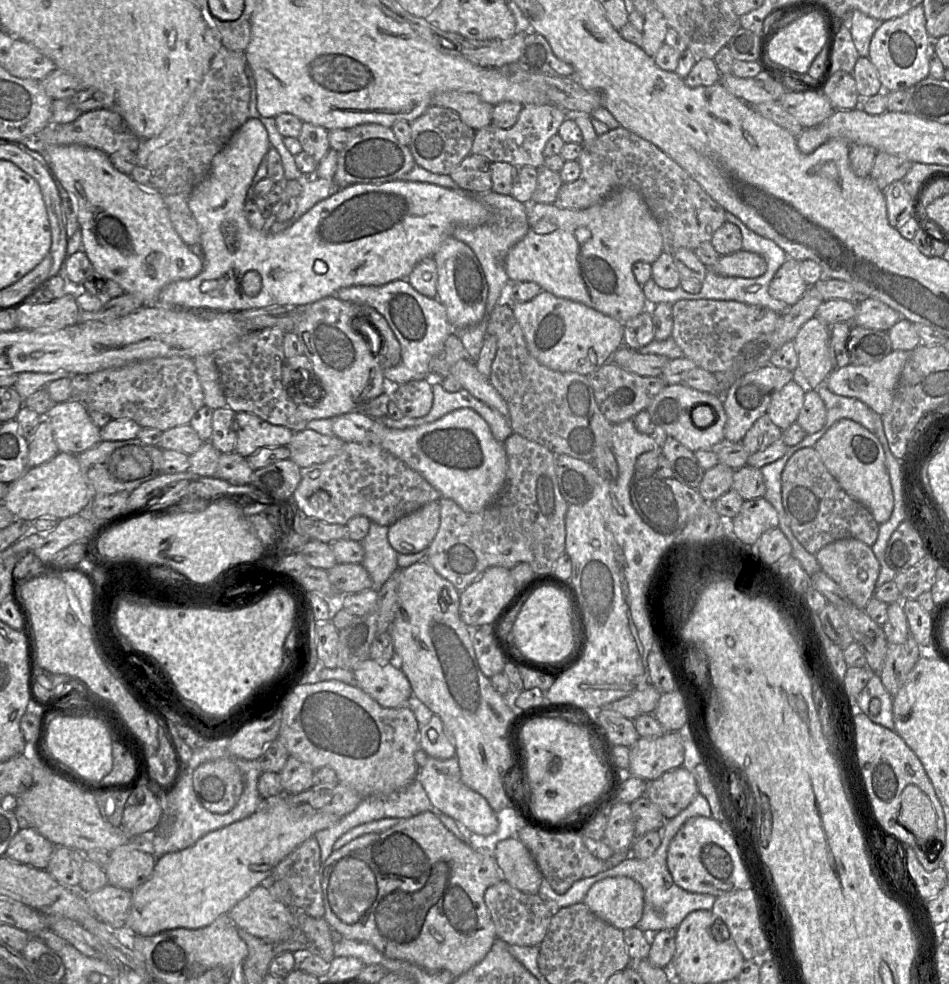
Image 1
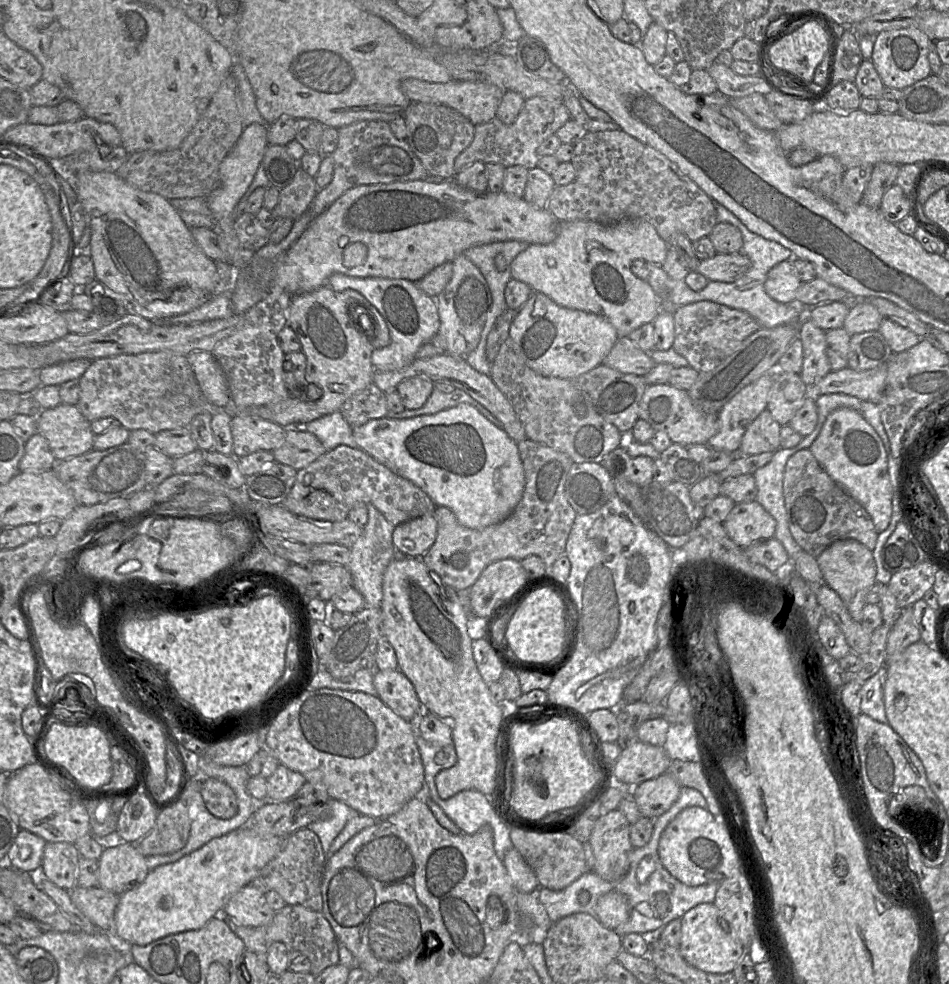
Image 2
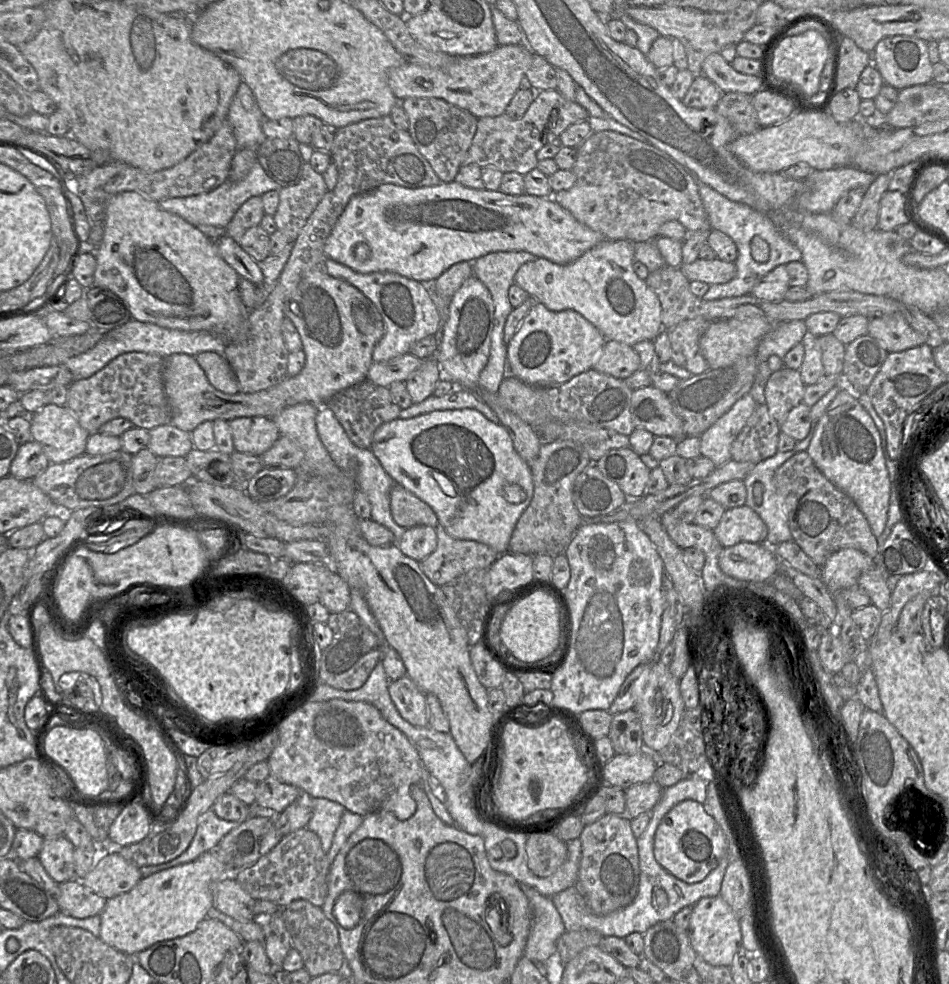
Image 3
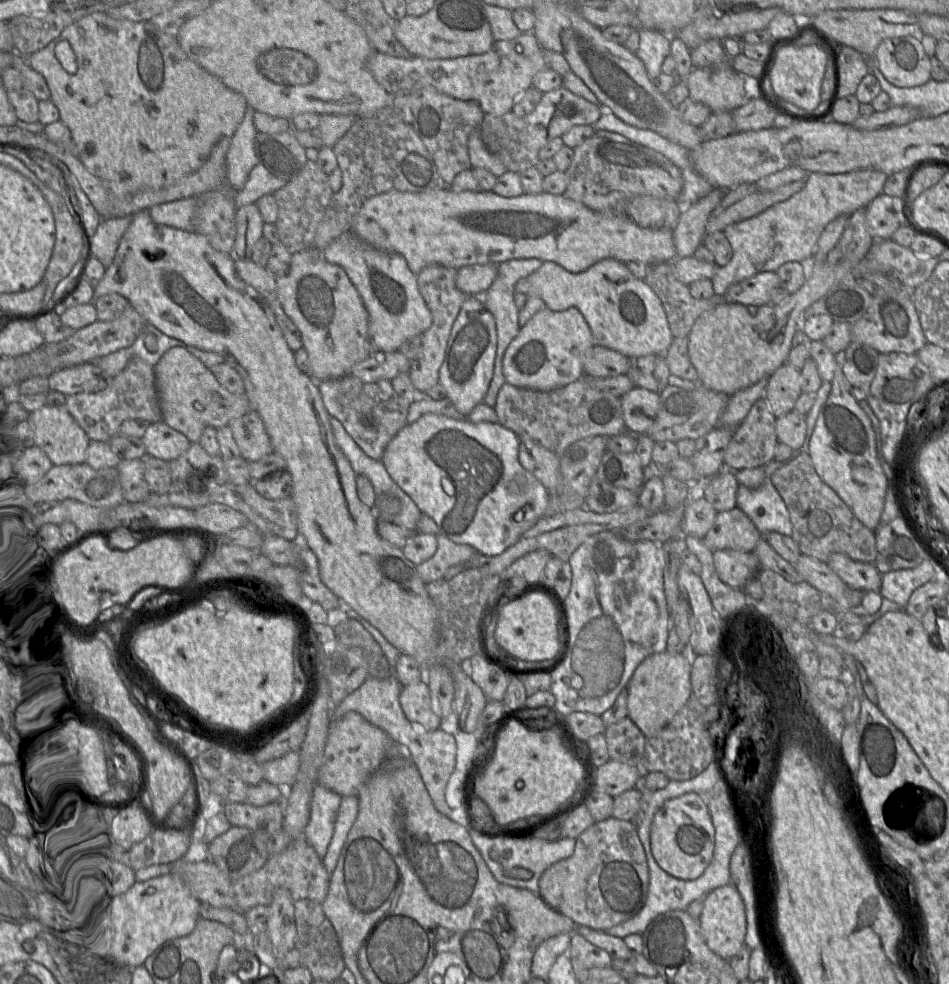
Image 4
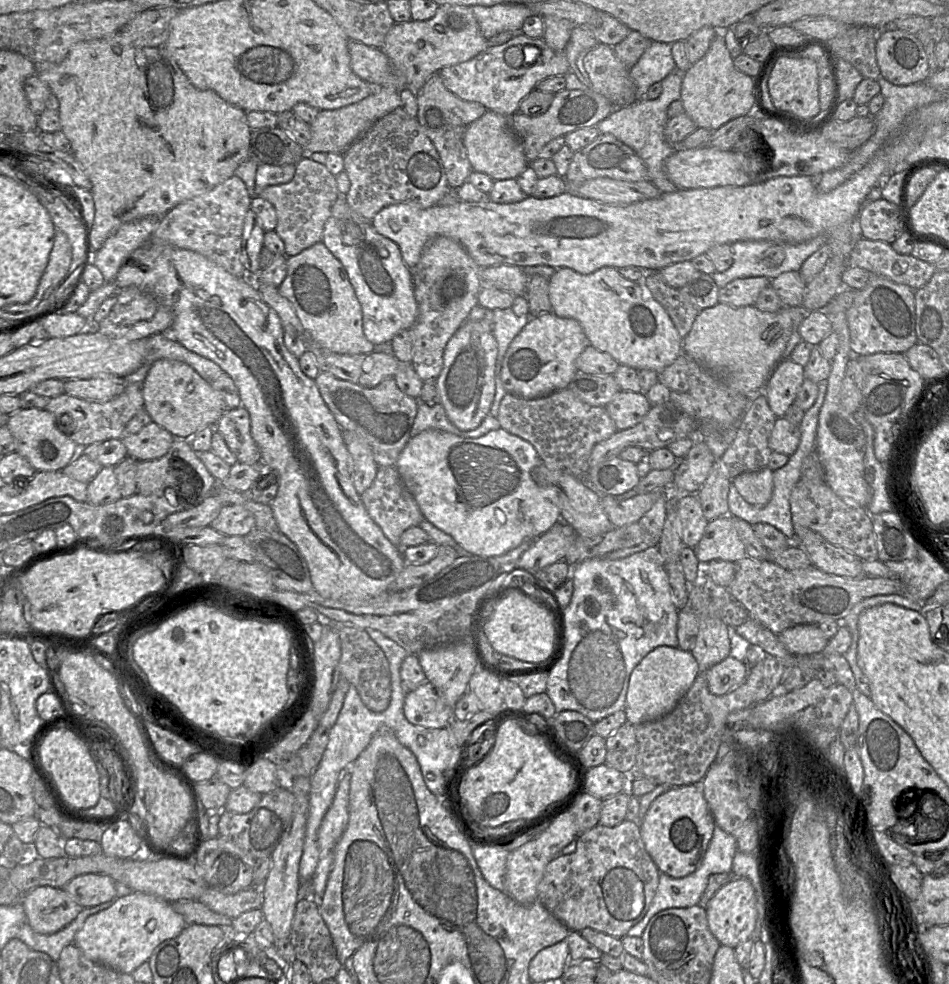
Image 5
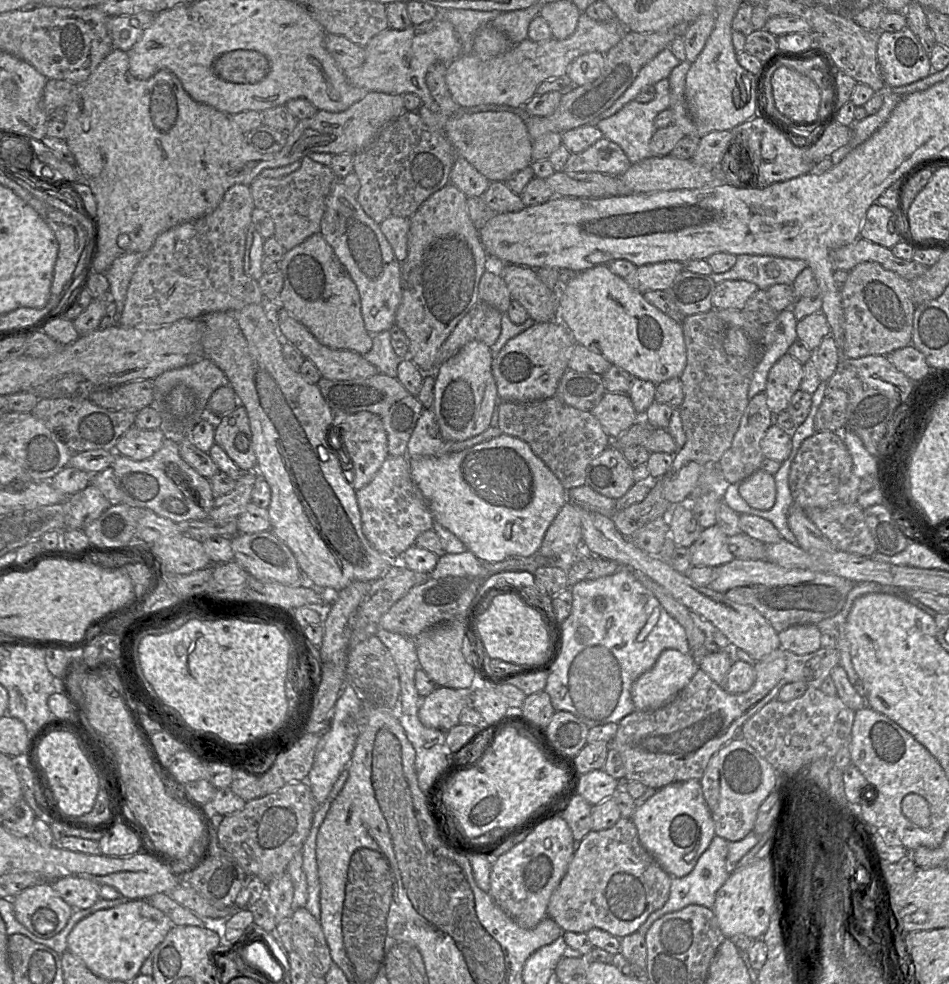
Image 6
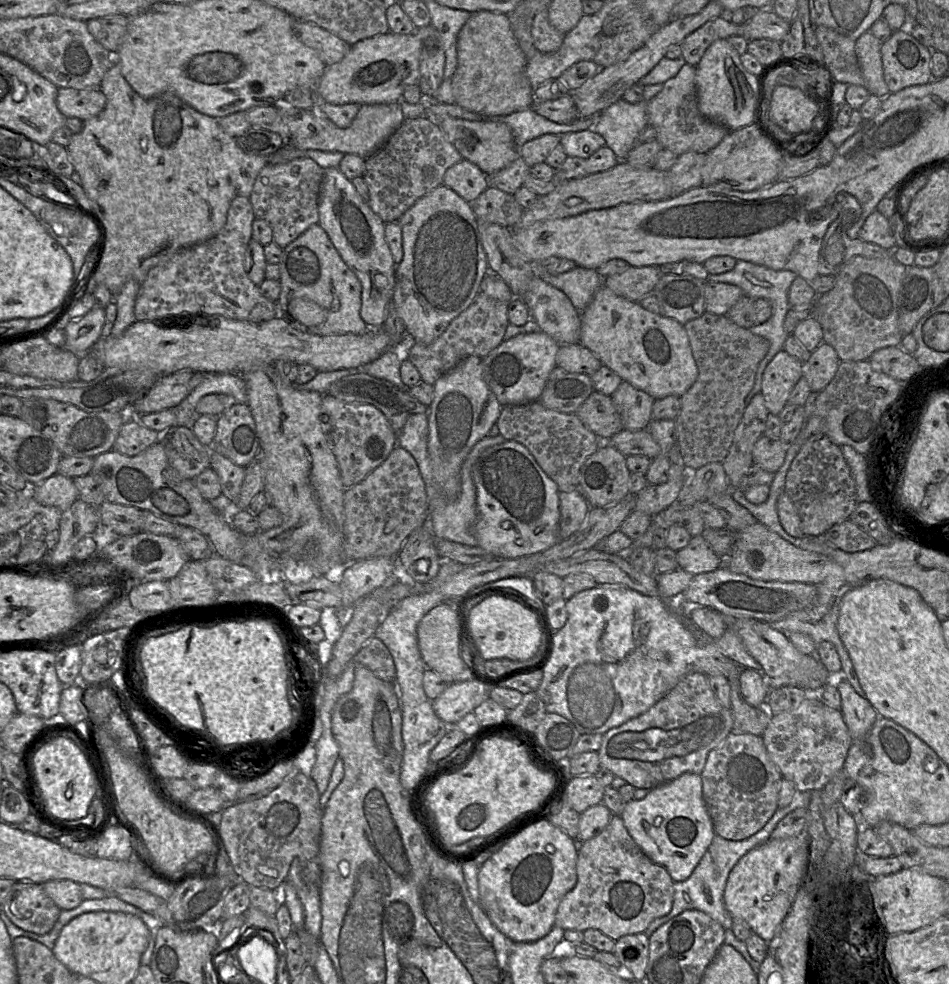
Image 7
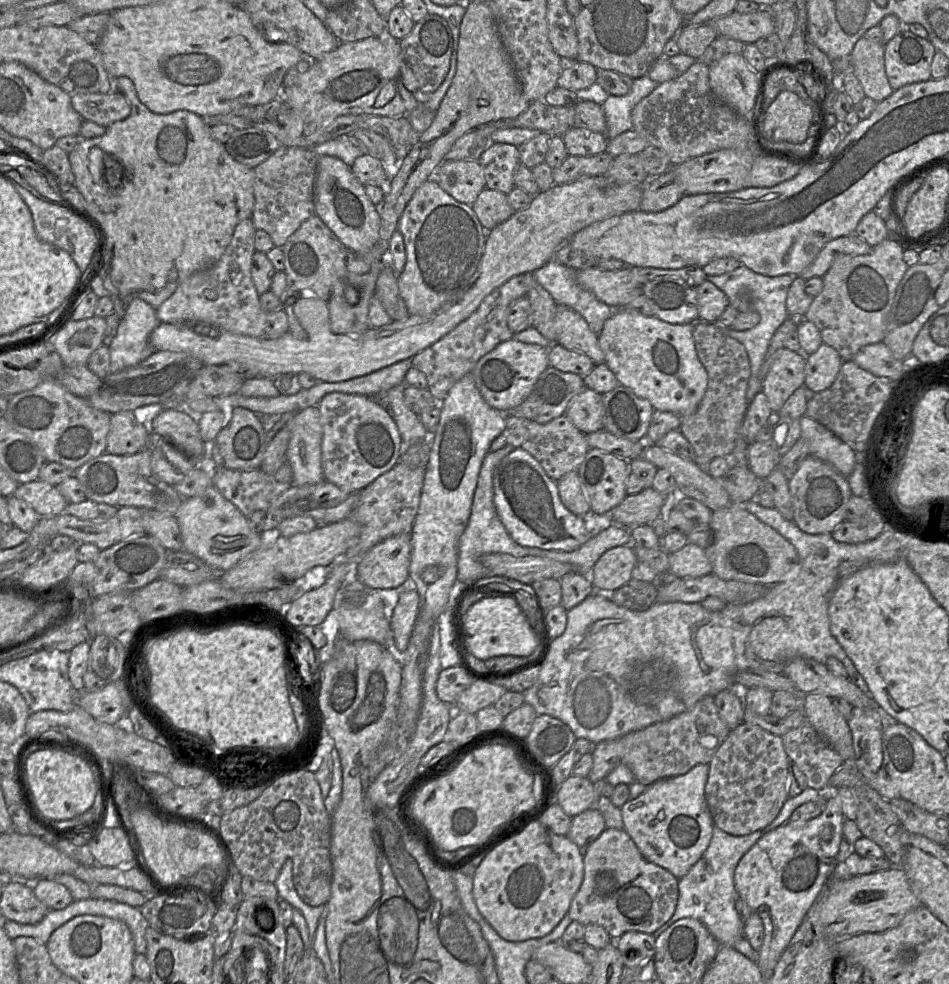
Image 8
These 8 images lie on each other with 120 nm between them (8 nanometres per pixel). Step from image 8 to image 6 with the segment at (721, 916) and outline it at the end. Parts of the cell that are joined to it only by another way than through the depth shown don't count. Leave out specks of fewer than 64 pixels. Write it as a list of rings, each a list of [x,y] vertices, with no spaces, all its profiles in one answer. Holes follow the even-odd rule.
[[[749,832],[739,841],[727,841],[726,839],[715,835],[707,849],[699,857],[693,870],[686,876],[678,878],[671,877],[670,893],[667,902],[662,908],[652,912],[646,921],[637,930],[638,933],[645,936],[651,925],[663,915],[683,909],[684,907],[696,904],[713,909],[715,897],[718,889],[728,879],[730,873],[734,870],[738,861],[760,840],[760,835]]]

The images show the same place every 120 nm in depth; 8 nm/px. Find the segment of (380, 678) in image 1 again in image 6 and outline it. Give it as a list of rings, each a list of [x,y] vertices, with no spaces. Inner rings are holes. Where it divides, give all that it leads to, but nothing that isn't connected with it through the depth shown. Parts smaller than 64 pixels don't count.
[[[436,687],[432,693],[422,699],[418,717],[424,726],[447,732],[459,724],[459,715],[466,706],[471,706],[471,690]]]

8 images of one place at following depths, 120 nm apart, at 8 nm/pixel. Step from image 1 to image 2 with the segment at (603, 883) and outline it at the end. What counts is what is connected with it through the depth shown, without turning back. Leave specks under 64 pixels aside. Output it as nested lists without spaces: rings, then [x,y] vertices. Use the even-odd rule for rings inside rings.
[[[612,890],[598,898],[594,916],[603,926],[614,930],[629,919],[630,906],[622,894]]]

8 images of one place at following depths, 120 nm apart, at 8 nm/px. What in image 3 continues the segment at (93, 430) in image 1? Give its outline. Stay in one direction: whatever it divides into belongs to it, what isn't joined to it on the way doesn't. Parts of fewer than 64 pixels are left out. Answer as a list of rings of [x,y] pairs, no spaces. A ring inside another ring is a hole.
[[[46,404],[29,418],[32,440],[42,446],[51,464],[66,462],[86,453],[86,443],[90,433],[79,424],[76,416],[67,407]]]

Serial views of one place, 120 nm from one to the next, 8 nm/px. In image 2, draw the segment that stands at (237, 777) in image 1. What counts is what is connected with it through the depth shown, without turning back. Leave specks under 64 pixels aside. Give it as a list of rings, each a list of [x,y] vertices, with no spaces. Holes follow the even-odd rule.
[[[203,778],[201,795],[209,812],[220,819],[233,818],[238,813],[233,789],[216,778]]]

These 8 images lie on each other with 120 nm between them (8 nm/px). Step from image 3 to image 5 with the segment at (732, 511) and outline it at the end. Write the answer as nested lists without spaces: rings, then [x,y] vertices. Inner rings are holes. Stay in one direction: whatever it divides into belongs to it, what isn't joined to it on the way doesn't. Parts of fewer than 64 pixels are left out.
[[[730,514],[708,522],[702,538],[694,548],[694,553],[701,565],[706,565],[712,560],[737,563],[747,557]]]

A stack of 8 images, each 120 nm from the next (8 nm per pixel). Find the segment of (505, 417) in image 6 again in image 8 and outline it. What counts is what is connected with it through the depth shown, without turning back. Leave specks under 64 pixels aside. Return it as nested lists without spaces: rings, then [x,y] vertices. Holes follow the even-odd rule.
[[[565,414],[545,424],[508,415],[502,434],[514,449],[522,448],[532,455],[546,474],[556,482],[566,473],[577,471],[590,449],[586,435],[577,429]]]

